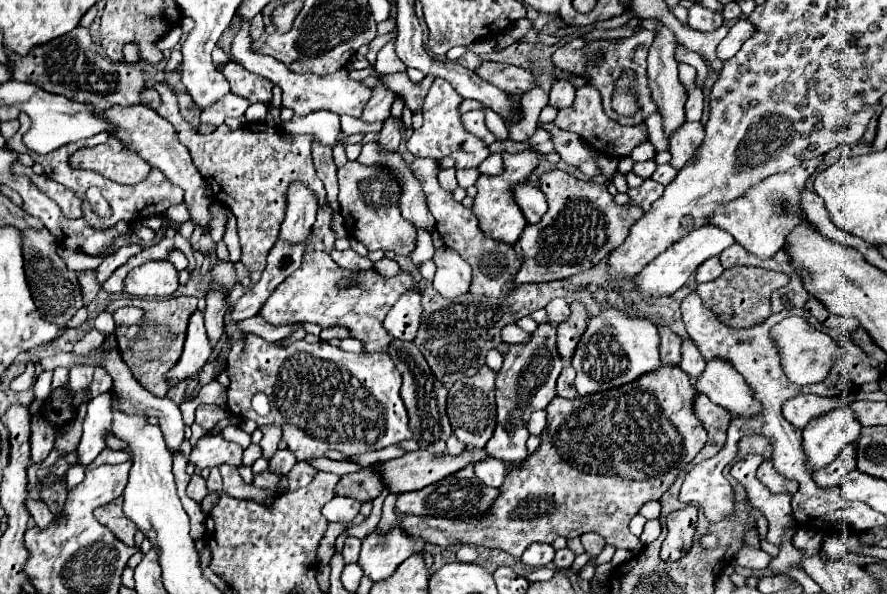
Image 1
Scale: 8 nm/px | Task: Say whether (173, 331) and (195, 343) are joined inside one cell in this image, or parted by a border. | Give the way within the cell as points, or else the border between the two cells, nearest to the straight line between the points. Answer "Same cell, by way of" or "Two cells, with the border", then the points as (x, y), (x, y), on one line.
Two cells, with the border (171, 387), (164, 379), (164, 375), (180, 359), (189, 320), (191, 320), (191, 316), (197, 310)

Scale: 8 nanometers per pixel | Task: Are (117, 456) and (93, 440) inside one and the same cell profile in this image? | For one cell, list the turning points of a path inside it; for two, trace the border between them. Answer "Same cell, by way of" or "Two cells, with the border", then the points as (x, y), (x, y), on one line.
Two cells, with the border (92, 464), (96, 460), (96, 457), (98, 457), (98, 455), (100, 455), (100, 453), (107, 448)

